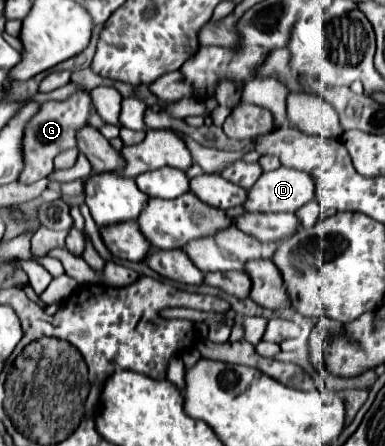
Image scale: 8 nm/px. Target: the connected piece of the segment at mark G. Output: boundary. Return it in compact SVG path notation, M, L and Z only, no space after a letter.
M77 92L65 102L45 102L41 110L27 122L23 152L25 152L25 170L19 176L19 182L33 184L41 178L47 178L53 172L53 158L65 150L77 148L77 134L81 128L89 126L91 110L95 110L93 98L89 92Z

